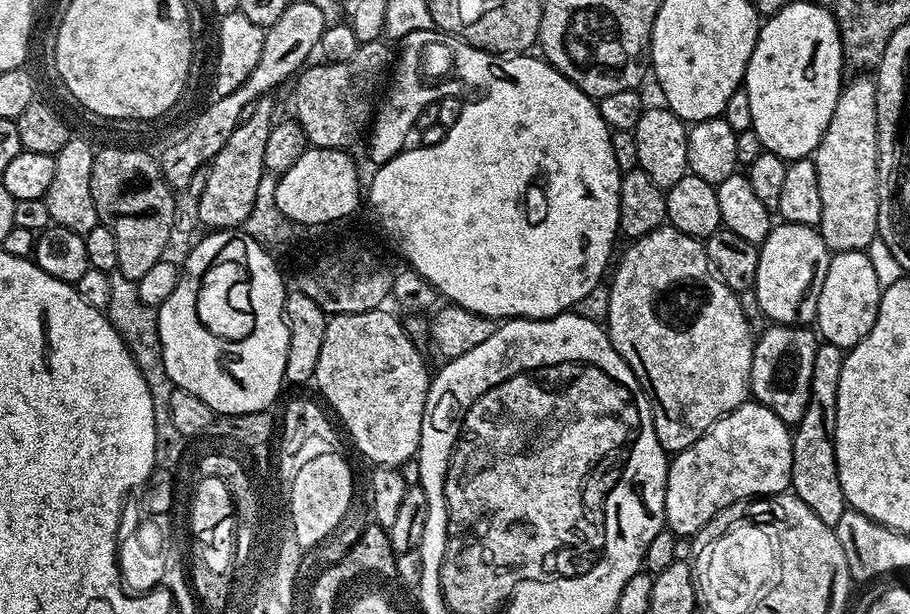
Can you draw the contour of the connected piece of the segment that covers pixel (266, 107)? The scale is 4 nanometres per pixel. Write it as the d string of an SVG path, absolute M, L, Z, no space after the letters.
M267 94L255 102L255 113L251 115L250 120L237 125L222 150L207 165L206 188L196 200L196 212L199 220L206 226L205 229L234 230L241 227L251 214L258 182L266 178L266 142L270 138L270 130L277 115L276 104L271 98L272 96Z

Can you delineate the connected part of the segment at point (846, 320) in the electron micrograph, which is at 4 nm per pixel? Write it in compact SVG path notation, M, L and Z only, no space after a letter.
M867 251L835 253L826 270L826 282L822 282L822 294L818 294L818 310L814 324L819 335L827 343L845 350L862 342L862 338L870 334L874 318L878 318L881 291Z

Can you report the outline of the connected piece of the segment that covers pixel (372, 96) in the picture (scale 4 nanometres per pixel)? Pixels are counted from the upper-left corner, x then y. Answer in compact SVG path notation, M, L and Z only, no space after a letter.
M383 39L366 42L358 50L354 50L354 58L346 62L319 62L313 68L305 67L295 77L294 119L302 126L311 147L348 150L351 149L351 144L356 144L359 140L361 143L374 115L380 79L383 78L384 71L386 76L390 68L390 56L388 60L388 48L384 43Z

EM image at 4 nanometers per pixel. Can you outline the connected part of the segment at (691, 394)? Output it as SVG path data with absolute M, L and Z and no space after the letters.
M661 226L650 230L650 234L635 237L629 244L632 245L620 261L615 261L611 273L606 331L614 350L630 366L648 395L658 442L665 452L675 454L698 442L711 424L749 399L754 334L742 314L739 295L713 273L704 245L697 237Z

